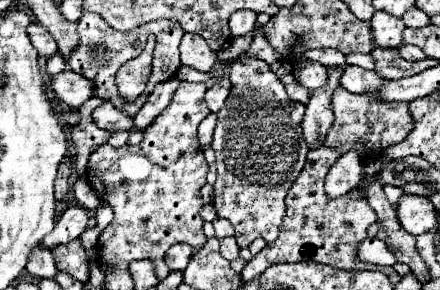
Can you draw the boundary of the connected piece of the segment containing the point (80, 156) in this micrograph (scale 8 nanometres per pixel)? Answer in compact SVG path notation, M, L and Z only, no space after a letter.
M90 98L84 106L80 106L80 114L82 114L82 122L74 126L72 130L72 168L78 176L84 176L86 172L86 162L90 156L90 148L96 144L104 144L110 138L110 132L94 126L94 122L90 120L90 114L96 106L100 106L104 100L100 98Z

